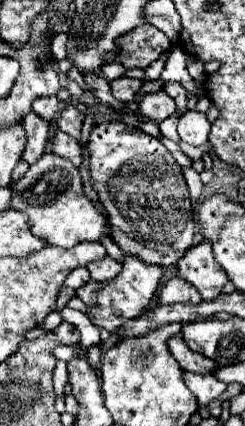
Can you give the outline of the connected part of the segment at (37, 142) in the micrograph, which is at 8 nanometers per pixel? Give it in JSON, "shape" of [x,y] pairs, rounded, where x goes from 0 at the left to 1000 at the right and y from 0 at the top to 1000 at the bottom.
{"shape":[[[135,261],[102,270],[94,289],[102,289],[102,308],[110,308],[110,340],[94,354],[94,378],[127,387],[159,373],[159,364],[184,359],[192,326],[200,326],[200,289],[184,279],[167,279],[159,270],[143,270]]]}

